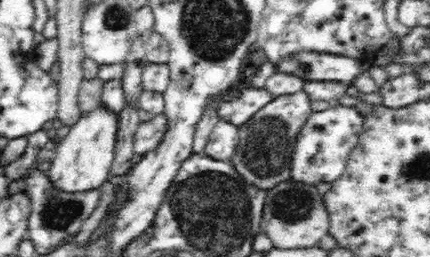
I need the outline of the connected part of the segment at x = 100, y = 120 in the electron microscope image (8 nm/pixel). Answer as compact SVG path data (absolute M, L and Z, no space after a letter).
M101 107L81 114L68 134L58 144L51 158L50 168L45 173L51 188L62 194L86 191L100 187L108 179L114 162L116 117L115 112Z

